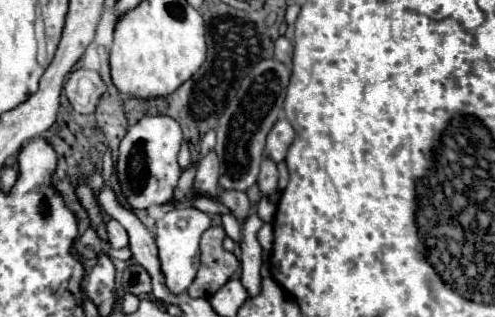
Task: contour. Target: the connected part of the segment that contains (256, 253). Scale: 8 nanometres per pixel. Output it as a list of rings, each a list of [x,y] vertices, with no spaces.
[[[250,214],[248,220],[242,224],[242,240],[240,240],[240,248],[242,248],[242,286],[246,288],[246,292],[250,296],[258,296],[260,294],[260,266],[262,266],[262,246],[256,240],[256,232],[264,222],[256,216]]]

